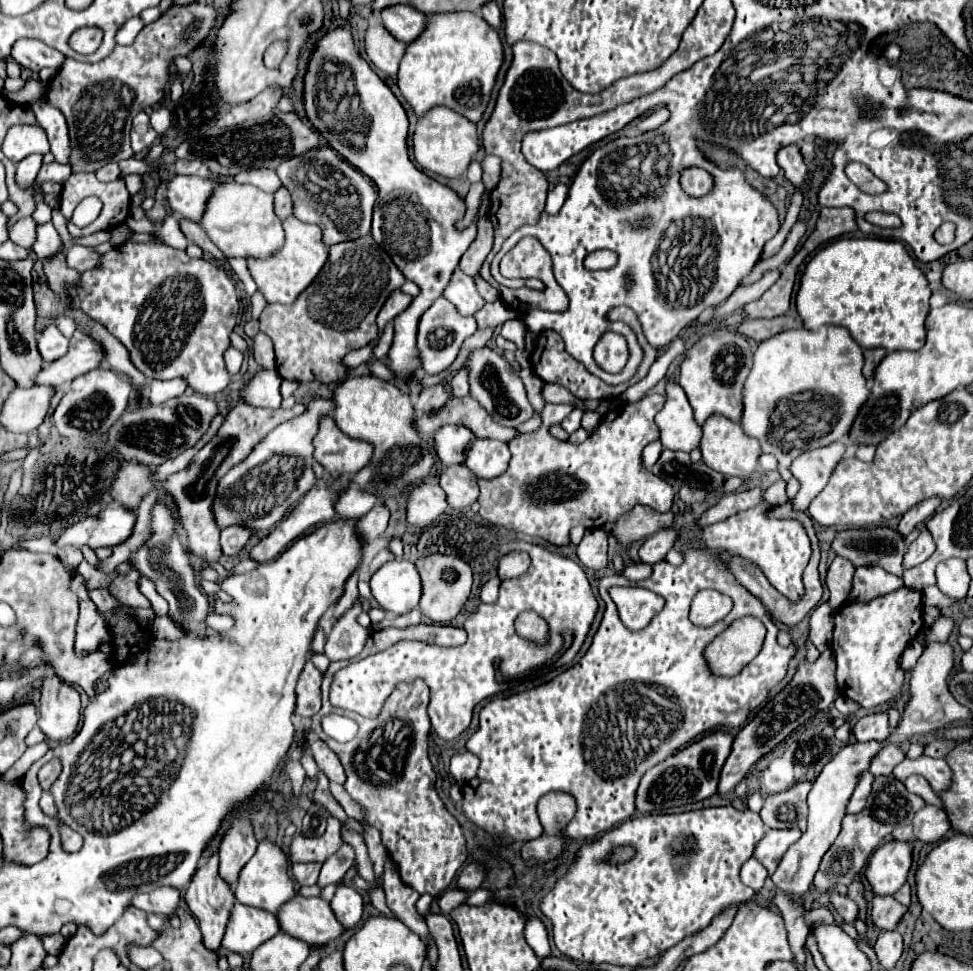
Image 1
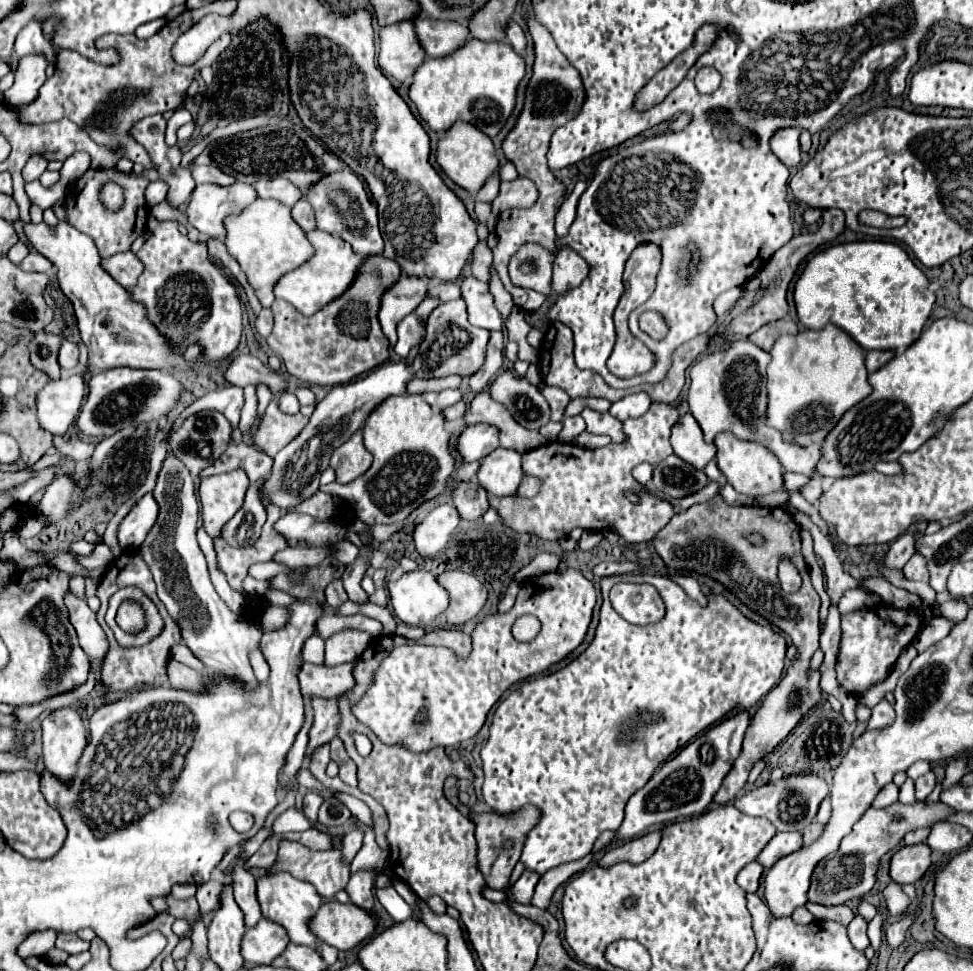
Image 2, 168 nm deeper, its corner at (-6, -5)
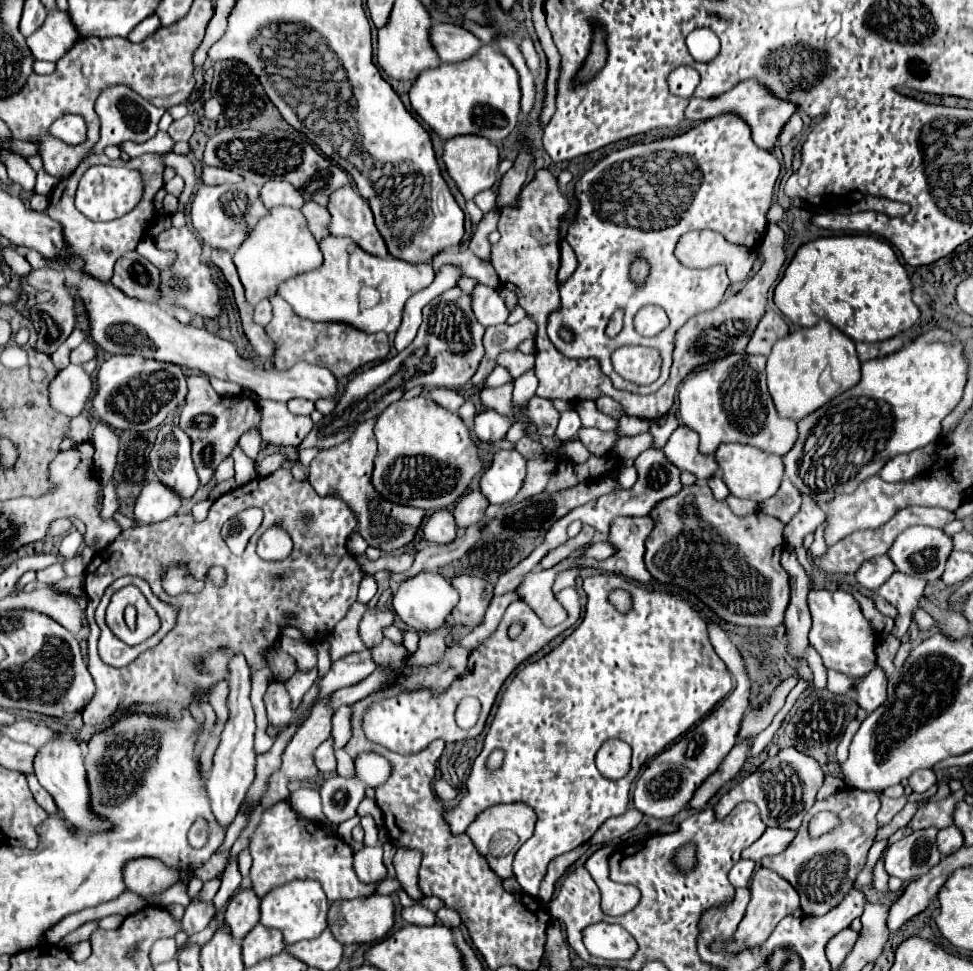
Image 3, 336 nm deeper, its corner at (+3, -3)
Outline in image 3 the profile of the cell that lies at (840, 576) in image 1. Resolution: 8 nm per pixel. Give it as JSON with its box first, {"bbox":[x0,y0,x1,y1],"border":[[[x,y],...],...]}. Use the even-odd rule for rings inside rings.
{"bbox":[716,443,784,503],"border":[[[724,443],[724,445],[720,445],[720,449],[716,449],[716,463],[720,467],[722,481],[726,483],[730,493],[734,497],[752,499],[756,503],[772,497],[778,491],[782,475],[784,475],[782,457],[764,453],[764,451],[756,449],[756,447],[742,445],[742,443]]]}

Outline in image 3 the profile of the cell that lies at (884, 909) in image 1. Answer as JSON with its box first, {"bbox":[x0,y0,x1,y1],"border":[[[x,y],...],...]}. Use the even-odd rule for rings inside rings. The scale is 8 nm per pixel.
{"bbox":[874,857,888,893],"border":[[[882,857],[878,859],[876,867],[874,867],[874,887],[880,891],[880,893],[888,893],[888,873],[884,869],[884,861]]]}

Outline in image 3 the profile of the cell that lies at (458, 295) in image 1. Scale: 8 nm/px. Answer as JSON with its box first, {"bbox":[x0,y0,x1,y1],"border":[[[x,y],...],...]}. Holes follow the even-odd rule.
{"bbox":[470,283,510,327],"border":[[[478,283],[474,287],[474,291],[470,293],[470,299],[472,299],[472,311],[478,319],[478,323],[484,325],[484,327],[500,325],[510,315],[510,311],[506,309],[502,297],[492,287],[486,287],[486,285]]]}

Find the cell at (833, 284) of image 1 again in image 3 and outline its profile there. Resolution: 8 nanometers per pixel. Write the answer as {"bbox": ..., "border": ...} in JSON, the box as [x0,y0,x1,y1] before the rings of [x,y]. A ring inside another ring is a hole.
{"bbox":[774,235,920,341],"border":[[[844,235],[844,237],[820,237],[802,245],[790,265],[784,271],[782,281],[774,289],[774,303],[794,325],[812,327],[820,319],[826,319],[852,341],[886,341],[908,331],[920,317],[920,309],[912,301],[912,283],[904,265],[898,261],[892,247],[870,235]]]}

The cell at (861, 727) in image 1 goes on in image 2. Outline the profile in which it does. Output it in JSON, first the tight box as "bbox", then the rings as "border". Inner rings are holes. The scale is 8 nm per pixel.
{"bbox":[867,699,893,729],"border":[[[881,699],[873,709],[871,709],[871,719],[867,723],[867,729],[881,729],[893,721],[893,705],[887,699]]]}

